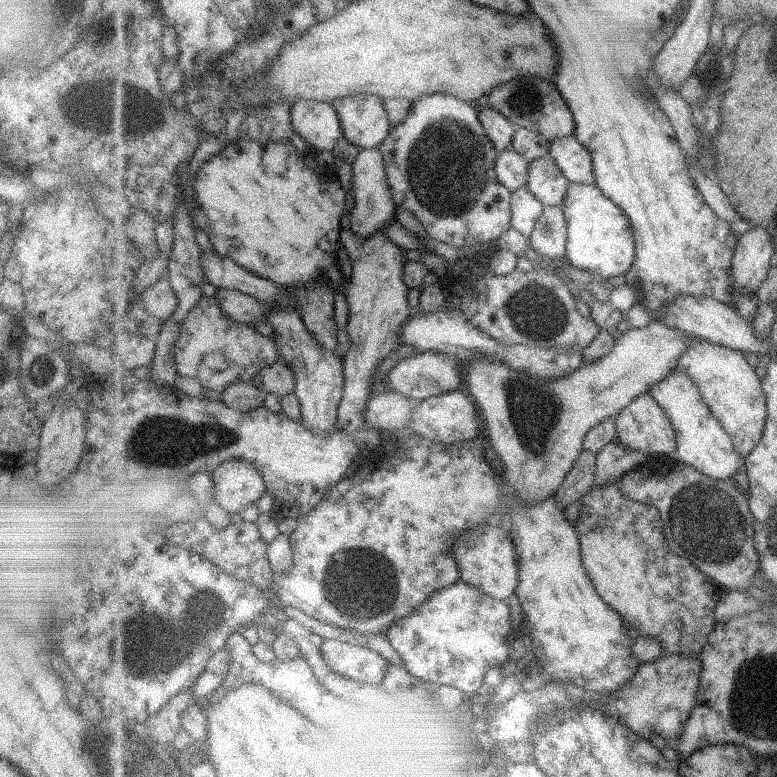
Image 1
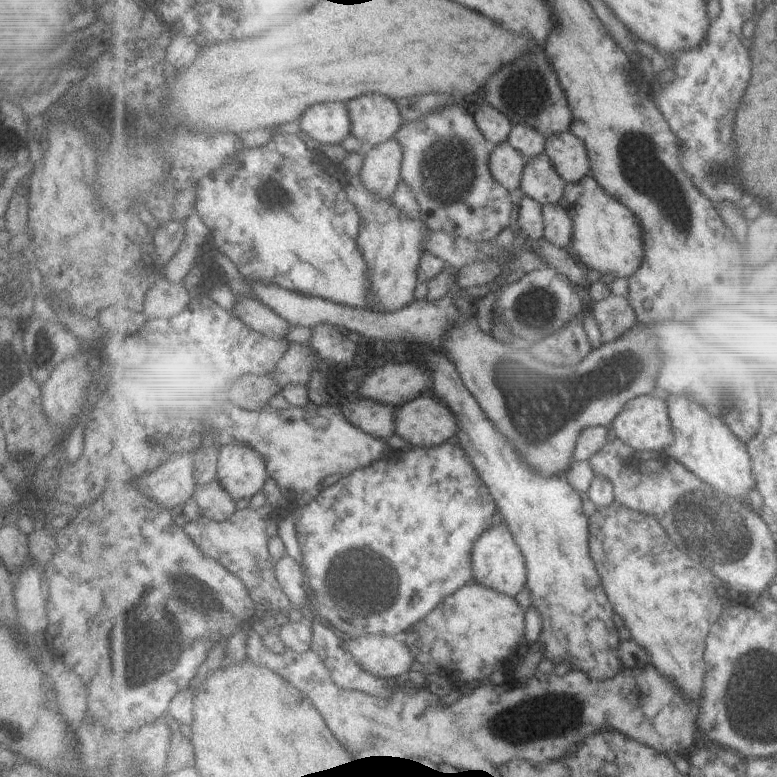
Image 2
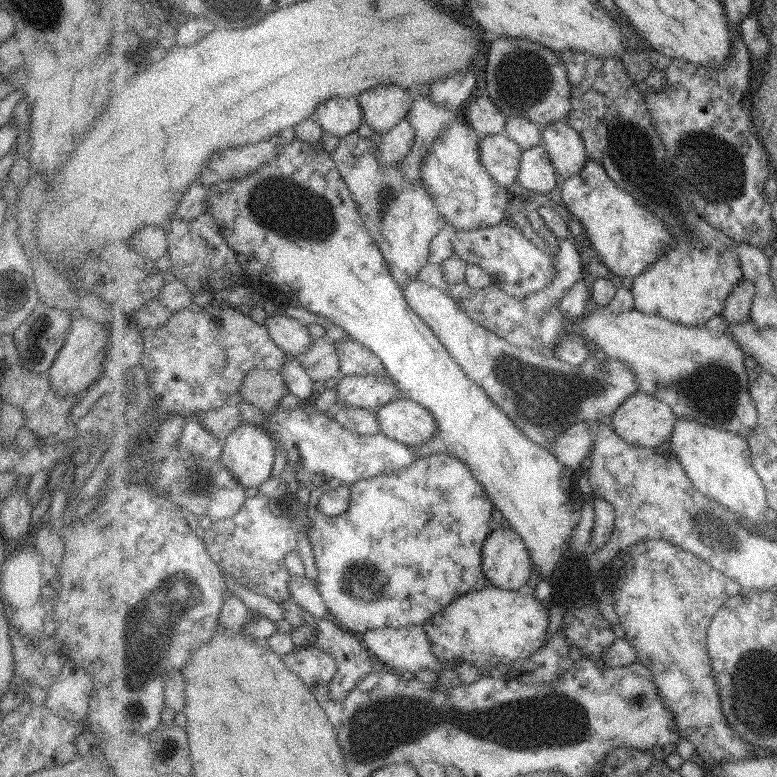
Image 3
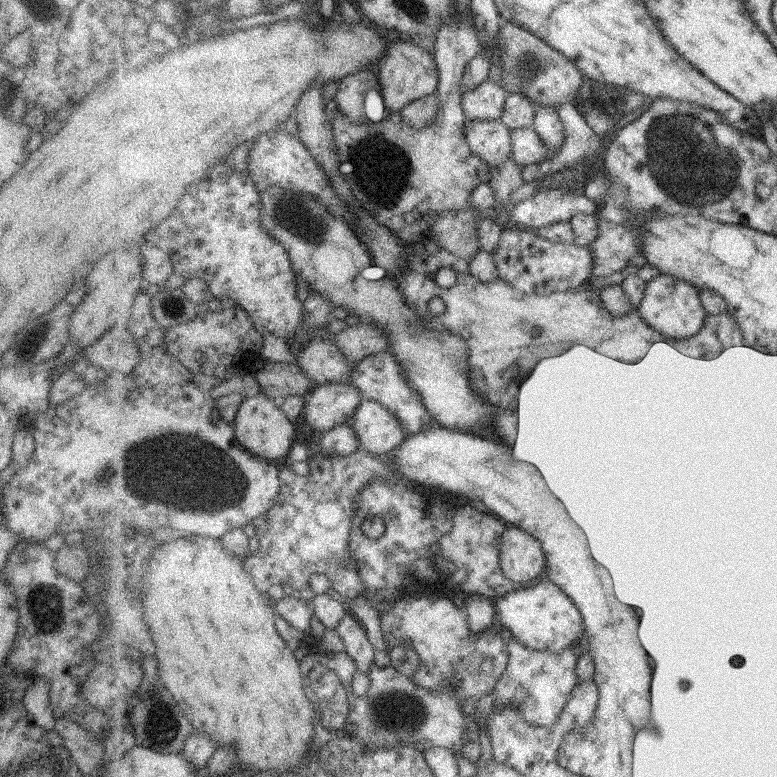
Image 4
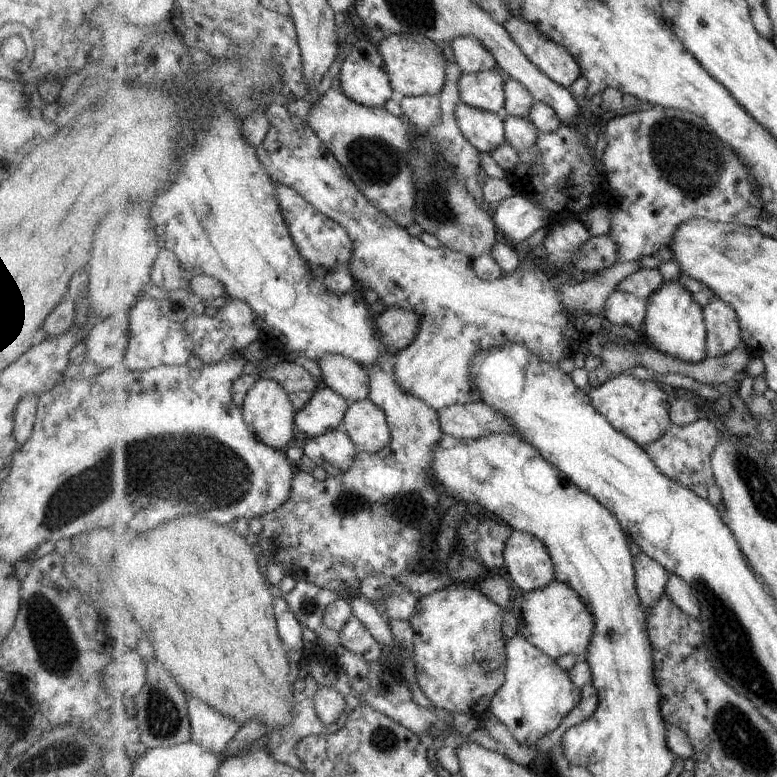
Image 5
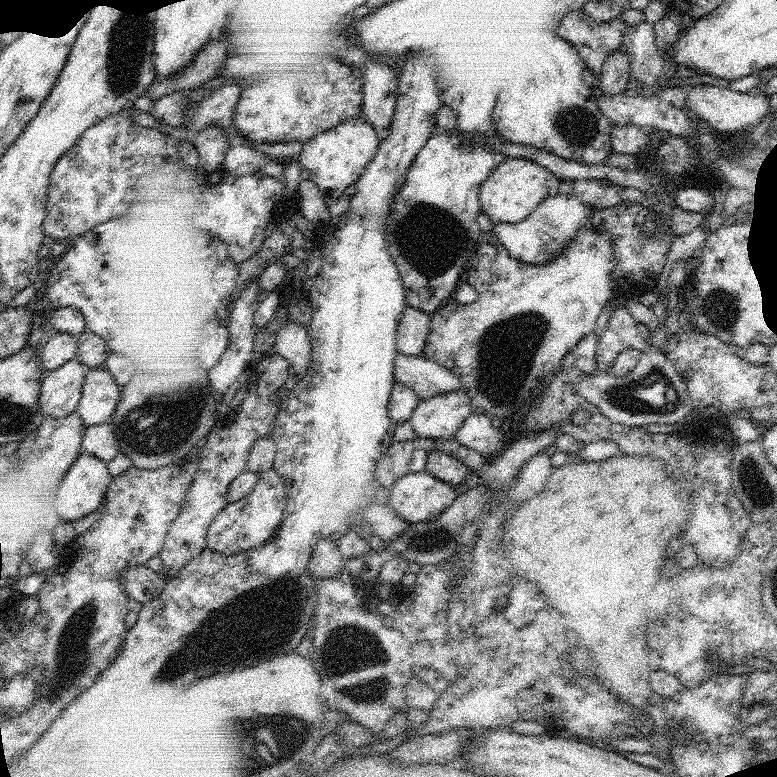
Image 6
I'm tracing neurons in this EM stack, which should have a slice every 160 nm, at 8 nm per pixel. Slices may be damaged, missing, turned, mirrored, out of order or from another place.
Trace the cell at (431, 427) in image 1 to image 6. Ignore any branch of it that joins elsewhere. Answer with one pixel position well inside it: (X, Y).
(439, 413)

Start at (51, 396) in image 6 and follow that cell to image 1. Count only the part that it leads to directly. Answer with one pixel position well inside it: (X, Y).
(499, 127)

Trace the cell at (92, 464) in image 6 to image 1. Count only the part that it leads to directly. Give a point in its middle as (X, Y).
(317, 122)

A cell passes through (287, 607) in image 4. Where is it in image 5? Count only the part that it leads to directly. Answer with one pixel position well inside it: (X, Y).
(309, 601)

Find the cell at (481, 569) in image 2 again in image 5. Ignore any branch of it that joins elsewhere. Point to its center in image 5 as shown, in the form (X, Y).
(526, 557)

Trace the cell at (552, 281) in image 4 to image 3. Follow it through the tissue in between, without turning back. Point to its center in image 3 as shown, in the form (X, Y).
(517, 265)

